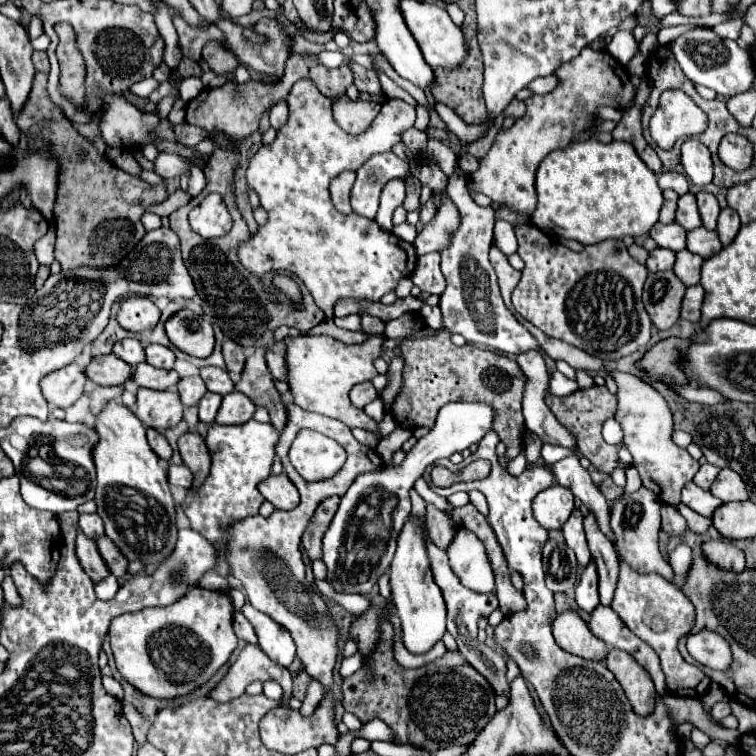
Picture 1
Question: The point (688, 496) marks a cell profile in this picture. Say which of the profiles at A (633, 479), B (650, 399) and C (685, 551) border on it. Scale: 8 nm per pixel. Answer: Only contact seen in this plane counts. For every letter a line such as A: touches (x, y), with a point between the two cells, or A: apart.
A: apart
B: touches (681, 489)
C: apart

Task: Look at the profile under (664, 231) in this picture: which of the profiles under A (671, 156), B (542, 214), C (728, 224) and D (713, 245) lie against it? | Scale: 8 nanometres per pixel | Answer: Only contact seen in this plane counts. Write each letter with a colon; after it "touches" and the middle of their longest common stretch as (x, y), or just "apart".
A: apart
B: touches (652, 225)
C: apart
D: touches (686, 239)

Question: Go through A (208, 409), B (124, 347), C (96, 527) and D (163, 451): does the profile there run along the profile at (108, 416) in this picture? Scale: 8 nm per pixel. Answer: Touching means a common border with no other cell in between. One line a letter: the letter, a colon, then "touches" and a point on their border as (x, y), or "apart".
A: apart
B: apart
C: touches (102, 522)
D: touches (151, 448)

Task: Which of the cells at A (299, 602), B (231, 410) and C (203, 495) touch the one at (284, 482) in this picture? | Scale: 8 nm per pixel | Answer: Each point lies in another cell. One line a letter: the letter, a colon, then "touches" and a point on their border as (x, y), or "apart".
A: touches (297, 491)
B: apart
C: touches (259, 490)

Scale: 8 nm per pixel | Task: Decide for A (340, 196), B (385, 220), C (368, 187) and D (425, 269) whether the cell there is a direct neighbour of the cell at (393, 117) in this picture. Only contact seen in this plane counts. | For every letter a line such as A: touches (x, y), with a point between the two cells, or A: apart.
A: touches (330, 194)
B: touches (380, 227)
C: touches (371, 156)
D: touches (415, 265)

